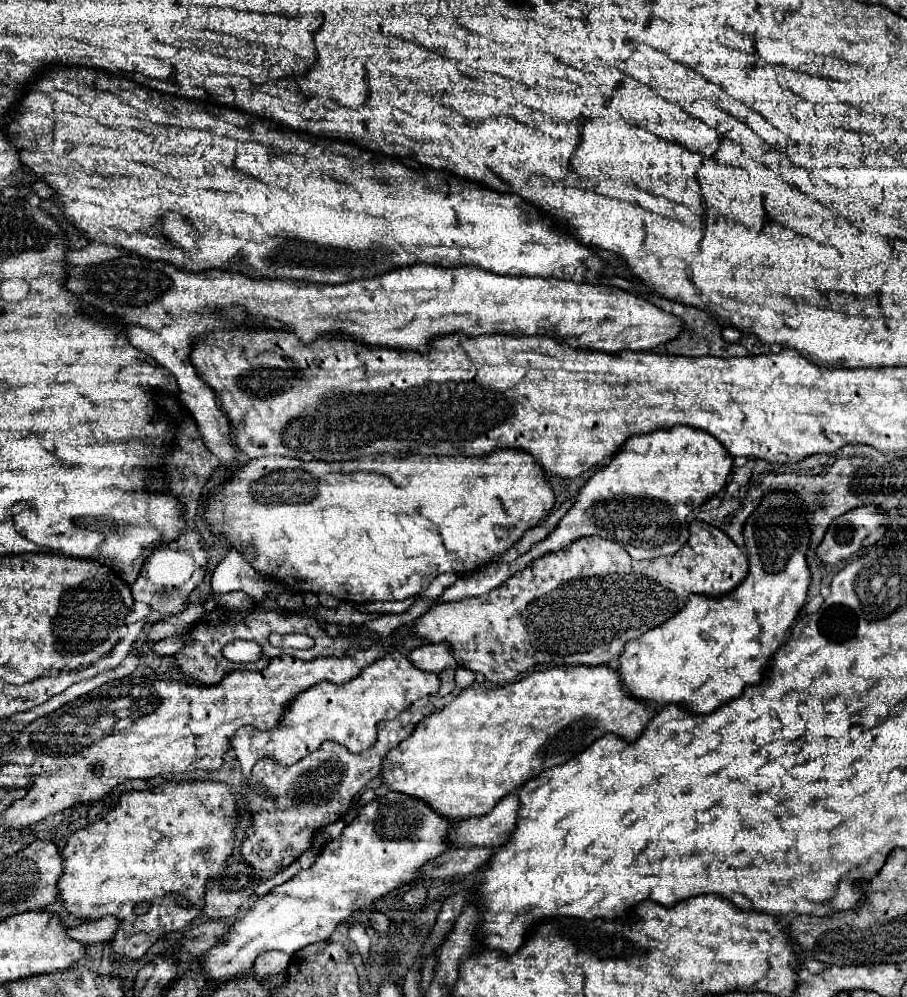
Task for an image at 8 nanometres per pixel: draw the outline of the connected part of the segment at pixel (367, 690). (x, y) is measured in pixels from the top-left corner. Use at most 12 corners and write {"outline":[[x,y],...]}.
{"outline":[[394,651],[342,685],[312,685],[274,731],[238,729],[256,761],[294,765],[324,741],[360,753],[376,725],[438,693]]}

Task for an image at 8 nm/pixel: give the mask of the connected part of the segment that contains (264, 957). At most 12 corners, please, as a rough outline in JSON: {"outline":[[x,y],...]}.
{"outline":[[266,951],[254,961],[254,977],[268,981],[286,971],[290,957]]}

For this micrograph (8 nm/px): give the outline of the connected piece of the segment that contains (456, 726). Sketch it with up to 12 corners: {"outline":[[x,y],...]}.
{"outline":[[610,667],[475,683],[382,761],[444,819],[486,815],[654,711]]}

